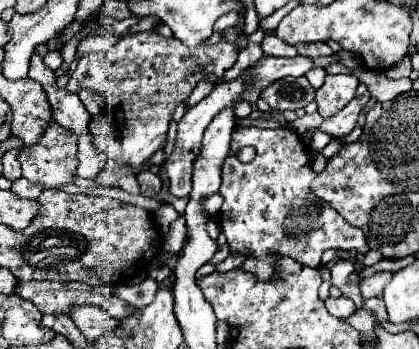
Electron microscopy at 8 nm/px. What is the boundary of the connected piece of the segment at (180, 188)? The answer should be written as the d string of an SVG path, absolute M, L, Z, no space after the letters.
M235 78L235 80L229 80L229 82L221 82L213 88L213 92L209 96L205 96L197 106L189 108L183 116L183 120L179 122L179 132L177 132L177 138L175 138L175 148L171 152L171 156L165 160L163 168L167 170L167 176L171 180L171 194L175 198L187 198L191 194L191 172L193 172L193 160L195 156L199 154L199 148L201 148L201 134L205 132L207 124L223 110L227 108L227 104L231 104L231 100L235 100L235 96L239 96L239 92L243 92L243 78Z

